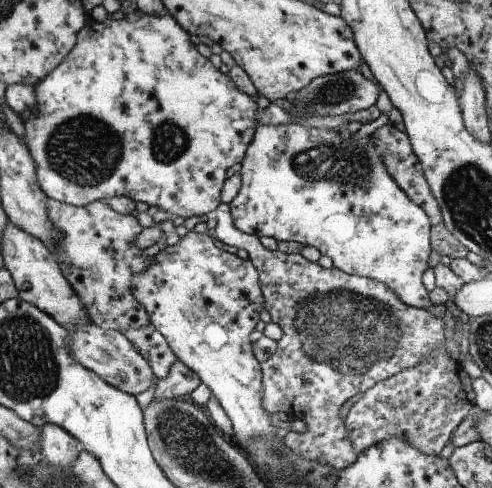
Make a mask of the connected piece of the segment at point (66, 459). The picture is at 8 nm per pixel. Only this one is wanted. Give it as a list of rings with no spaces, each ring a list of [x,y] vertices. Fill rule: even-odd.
[[[47,424],[41,431],[41,452],[46,464],[68,466],[84,450],[79,439],[75,439],[63,427]]]

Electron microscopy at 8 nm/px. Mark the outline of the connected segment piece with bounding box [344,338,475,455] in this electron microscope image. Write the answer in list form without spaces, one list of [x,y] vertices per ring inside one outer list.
[[[444,338],[444,342],[423,356],[416,366],[378,382],[350,408],[344,424],[355,451],[360,454],[385,438],[398,435],[424,454],[439,455],[454,430],[475,408],[472,381],[459,361],[452,359]]]

